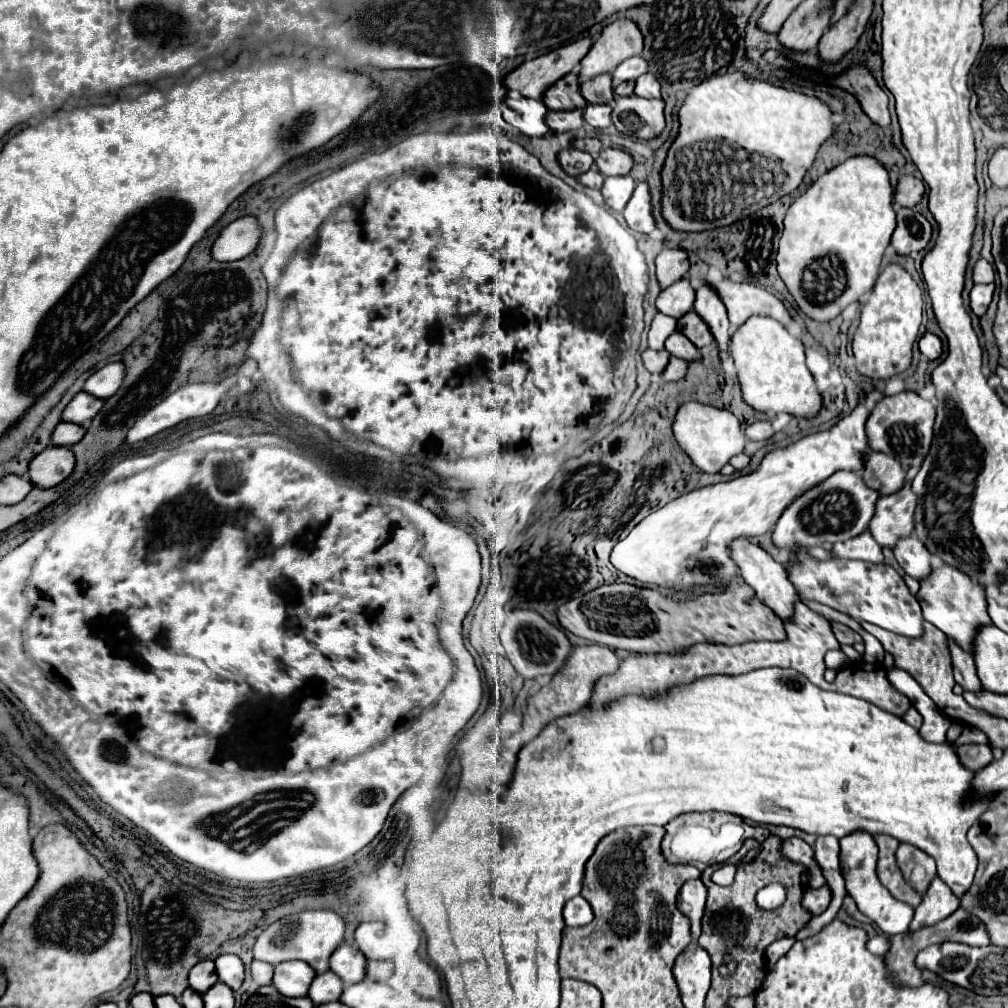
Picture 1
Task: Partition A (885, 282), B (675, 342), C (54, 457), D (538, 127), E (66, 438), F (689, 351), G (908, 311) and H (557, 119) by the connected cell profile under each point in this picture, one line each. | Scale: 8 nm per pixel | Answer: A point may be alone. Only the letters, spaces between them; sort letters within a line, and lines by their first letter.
A G
B F
C
D
E
H

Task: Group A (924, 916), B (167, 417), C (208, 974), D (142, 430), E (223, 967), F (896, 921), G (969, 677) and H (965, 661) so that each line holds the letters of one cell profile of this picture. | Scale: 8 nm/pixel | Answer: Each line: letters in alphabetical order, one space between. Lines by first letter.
A
B D
C
E
F
G H

